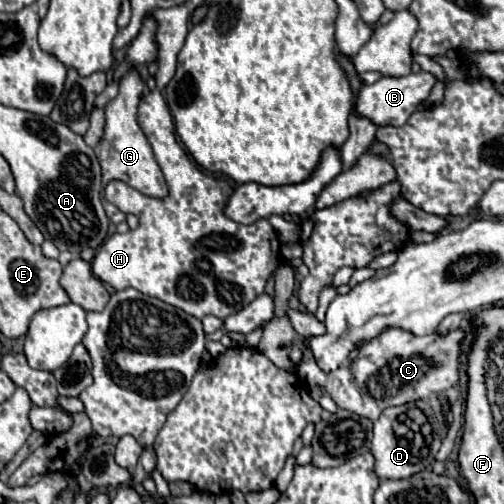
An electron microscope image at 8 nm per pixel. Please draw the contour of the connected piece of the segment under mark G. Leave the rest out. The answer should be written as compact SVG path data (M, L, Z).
M131 69L119 81L119 95L113 101L109 101L105 107L105 129L103 129L103 137L99 145L95 147L95 153L103 169L103 183L121 179L143 195L167 195L169 191L167 191L165 177L155 161L155 155L147 137L137 125L137 105L139 105L141 93L143 93L143 79L137 69Z

